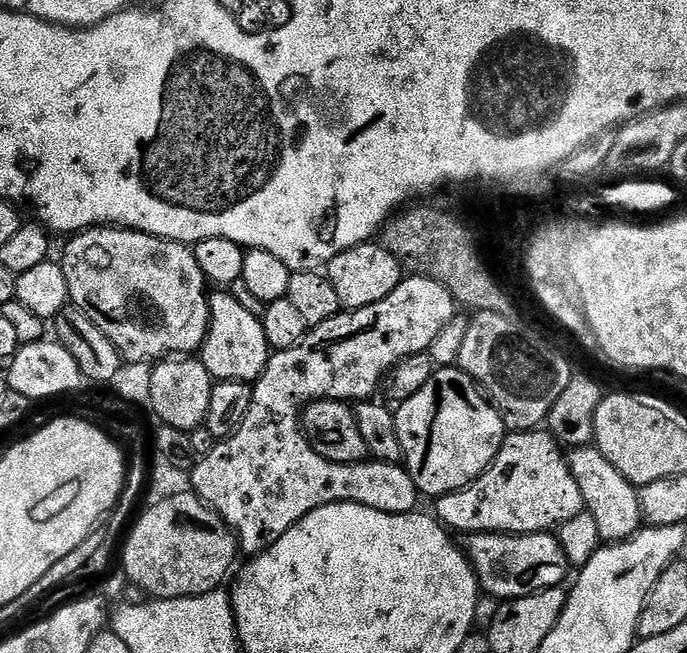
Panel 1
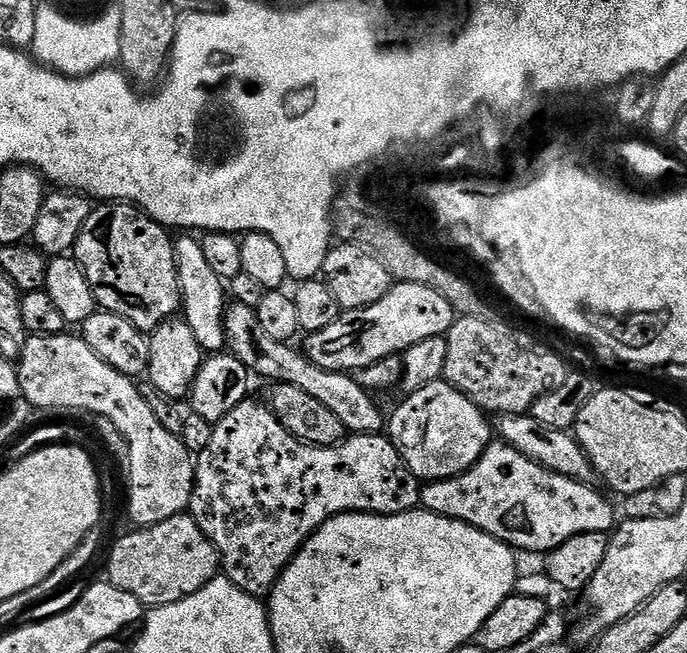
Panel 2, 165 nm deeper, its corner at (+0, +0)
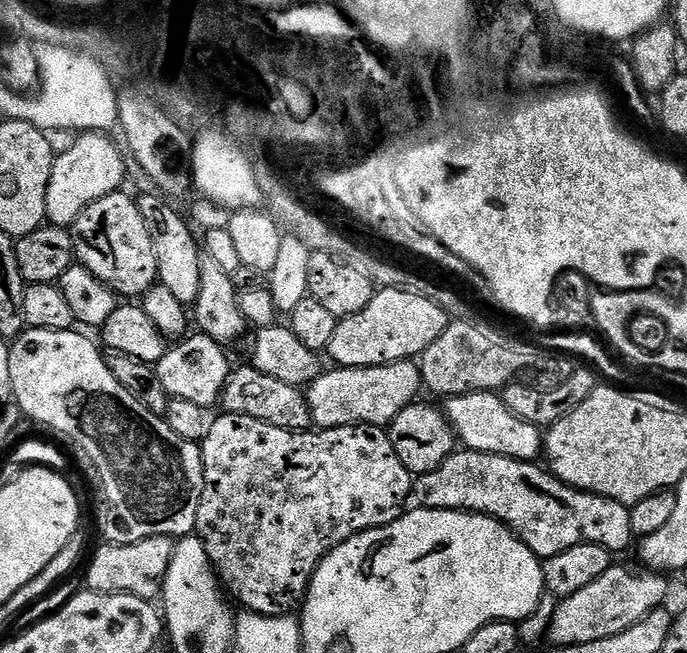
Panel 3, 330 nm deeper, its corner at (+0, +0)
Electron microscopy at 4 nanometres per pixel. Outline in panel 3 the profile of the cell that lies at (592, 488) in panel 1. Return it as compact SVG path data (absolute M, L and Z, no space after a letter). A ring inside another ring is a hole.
M467 392L461 396L449 396L443 401L442 412L457 441L467 451L489 452L529 462L541 459L544 447L541 429L518 418L518 414L510 414L504 404L503 395L494 392Z

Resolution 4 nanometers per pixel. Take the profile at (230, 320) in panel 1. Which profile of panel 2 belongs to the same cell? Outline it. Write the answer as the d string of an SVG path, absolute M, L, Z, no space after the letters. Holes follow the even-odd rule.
M177 235L174 243L176 246L176 265L180 275L182 319L193 330L194 338L197 339L198 346L201 347L204 354L223 353L226 348L224 343L225 281L220 280L218 274L214 274L214 270L210 270L210 265L206 262L206 254L202 254L200 240L195 235Z

